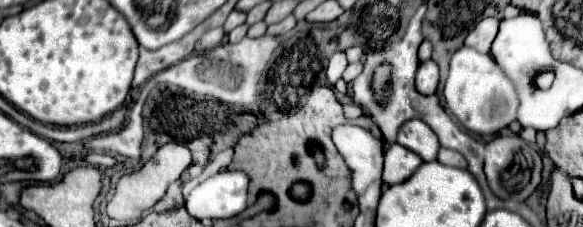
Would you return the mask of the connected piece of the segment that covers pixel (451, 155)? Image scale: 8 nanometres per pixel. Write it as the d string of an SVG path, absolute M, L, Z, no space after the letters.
M441 148L441 150L439 150L437 160L439 160L441 164L445 164L445 166L455 166L455 168L461 168L461 170L465 170L465 168L467 168L465 158L463 158L459 152L449 150L449 148Z

